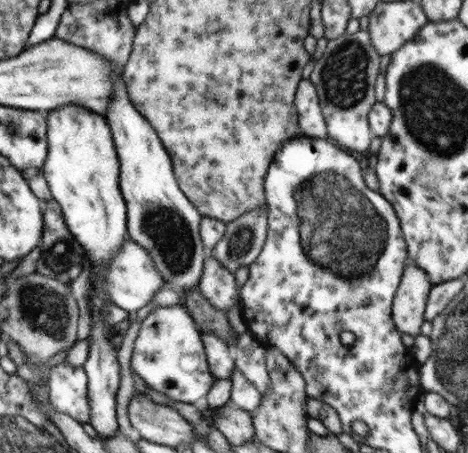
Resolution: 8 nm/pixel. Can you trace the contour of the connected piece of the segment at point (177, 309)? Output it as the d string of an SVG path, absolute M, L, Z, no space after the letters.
M181 305L159 306L141 322L130 364L131 371L145 381L149 389L187 404L206 397L215 382L208 367L200 330L192 315Z

